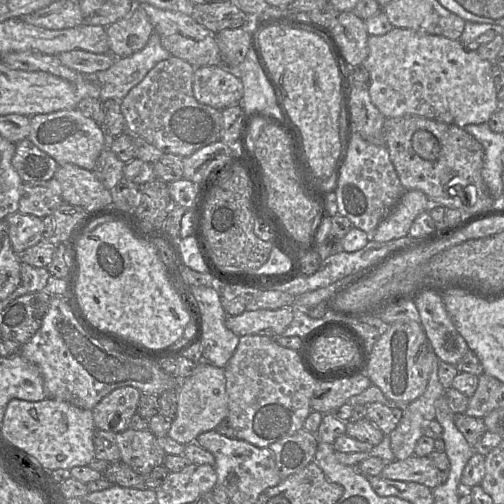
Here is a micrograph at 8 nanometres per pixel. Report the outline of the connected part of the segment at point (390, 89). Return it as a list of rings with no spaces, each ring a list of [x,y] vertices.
[[[393,27],[386,34],[369,35],[368,56],[362,64],[370,74],[370,99],[385,118],[415,114],[463,128],[468,124],[487,123],[498,110],[498,89],[492,77],[493,62],[481,58],[477,51],[469,50],[460,40]]]

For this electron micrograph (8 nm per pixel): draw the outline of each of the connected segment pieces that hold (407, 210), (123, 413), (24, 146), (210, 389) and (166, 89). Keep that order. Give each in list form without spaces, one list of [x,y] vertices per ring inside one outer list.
[[[405,191],[389,215],[369,233],[370,239],[387,242],[407,236],[415,218],[429,209],[430,202],[422,191]]]
[[[132,386],[120,387],[106,395],[92,410],[96,429],[119,433],[128,429],[131,417],[137,413],[141,392]]]
[[[28,138],[16,143],[12,166],[26,182],[47,181],[54,177],[59,164]]]
[[[205,360],[197,364],[191,376],[179,381],[176,388],[178,400],[176,417],[167,433],[171,439],[182,445],[195,442],[200,434],[214,430],[229,413],[225,369]]]
[[[171,56],[170,58],[166,60],[162,60],[159,63],[157,63],[144,77],[144,79],[137,84],[135,87],[133,87],[128,94],[121,100],[121,111],[124,115],[125,121],[127,123],[127,131],[124,133],[129,133],[130,135],[139,135],[146,139],[149,143],[154,145],[156,148],[160,149],[163,153],[171,153],[171,154],[177,154],[182,157],[187,157],[192,155],[194,152],[199,150],[200,148],[214,143],[221,139],[221,132],[223,129],[223,117],[222,117],[222,110],[218,110],[216,108],[213,108],[211,106],[205,105],[200,103],[196,100],[193,94],[193,75],[195,72],[195,68],[193,65],[191,65],[189,62],[176,57]]]

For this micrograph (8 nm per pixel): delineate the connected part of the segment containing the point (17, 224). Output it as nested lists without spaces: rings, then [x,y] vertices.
[[[17,211],[5,217],[9,227],[9,237],[15,253],[21,254],[27,248],[43,239],[43,219]]]

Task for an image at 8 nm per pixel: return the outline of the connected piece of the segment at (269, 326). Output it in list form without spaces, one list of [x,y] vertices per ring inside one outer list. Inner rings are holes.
[[[292,306],[277,309],[246,310],[226,317],[226,326],[237,336],[264,335],[280,337],[293,320]]]

